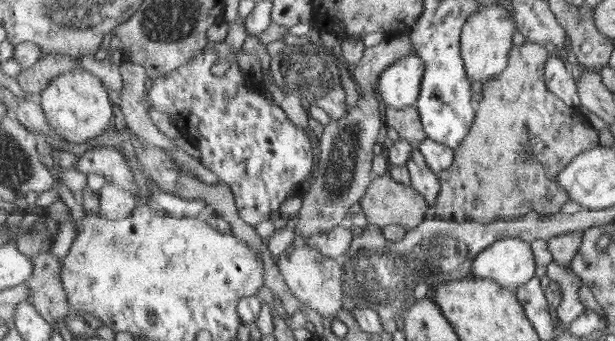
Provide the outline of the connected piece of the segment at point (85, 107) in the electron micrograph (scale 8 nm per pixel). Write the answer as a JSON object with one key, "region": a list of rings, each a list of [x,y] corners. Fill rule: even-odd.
{"region":[[[75,68],[52,79],[41,92],[39,101],[53,131],[61,140],[72,144],[95,139],[109,129],[113,119],[113,103],[103,81],[83,68]]]}

